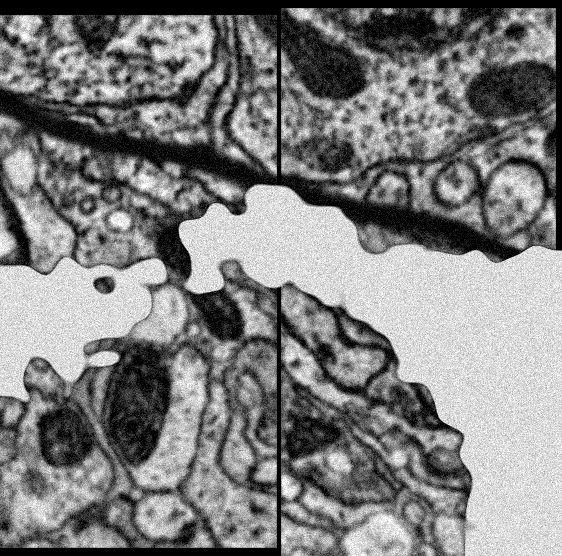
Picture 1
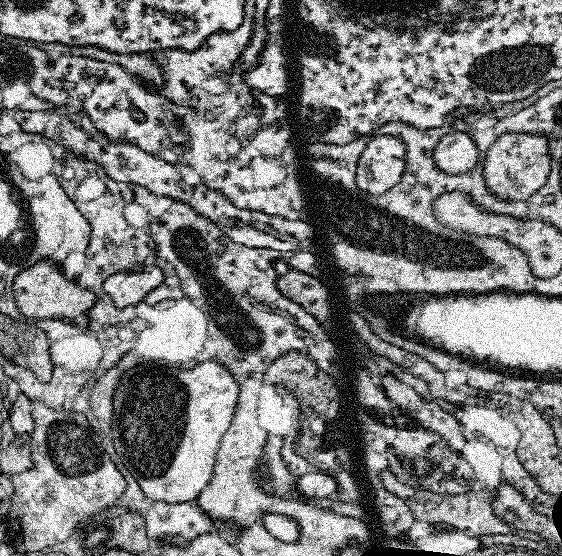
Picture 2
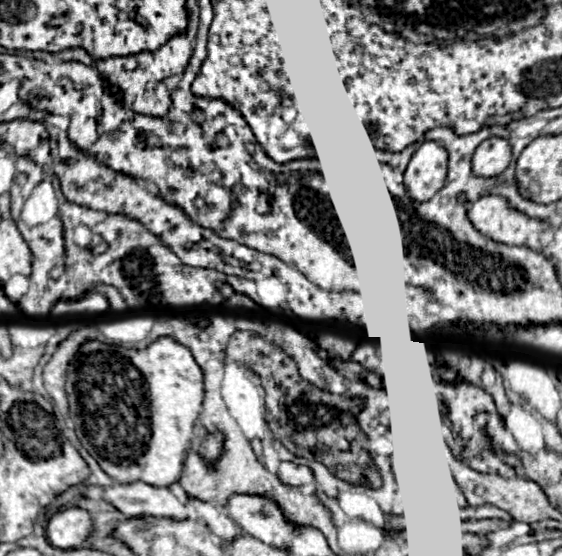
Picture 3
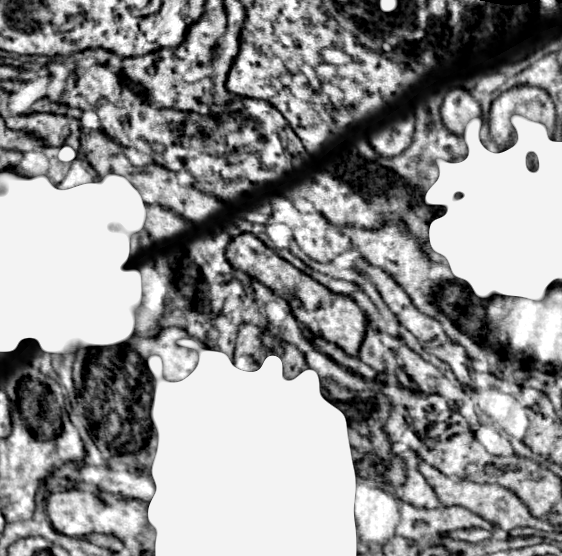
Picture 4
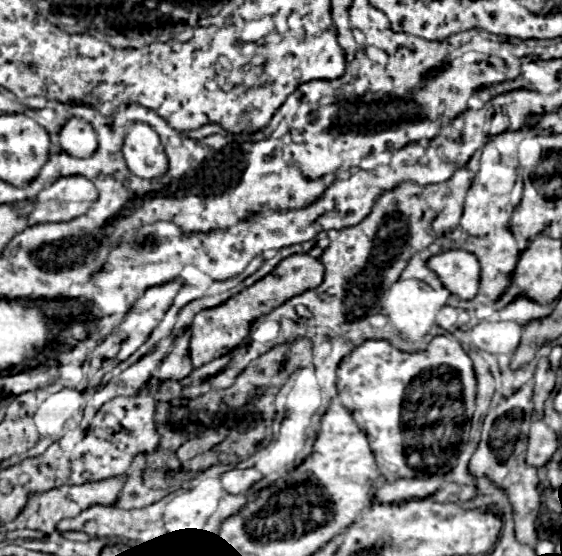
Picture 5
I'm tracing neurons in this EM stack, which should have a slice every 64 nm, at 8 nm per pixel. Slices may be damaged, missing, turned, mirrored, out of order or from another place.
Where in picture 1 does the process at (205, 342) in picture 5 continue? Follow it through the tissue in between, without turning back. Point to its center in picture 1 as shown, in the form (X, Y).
(352, 367)

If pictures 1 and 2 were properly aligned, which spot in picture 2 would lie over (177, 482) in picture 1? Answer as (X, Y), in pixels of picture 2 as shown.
(194, 499)

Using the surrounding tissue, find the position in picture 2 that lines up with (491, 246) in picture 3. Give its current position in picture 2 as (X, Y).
(463, 234)

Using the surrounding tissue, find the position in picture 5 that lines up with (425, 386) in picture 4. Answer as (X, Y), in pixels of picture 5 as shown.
(129, 397)

